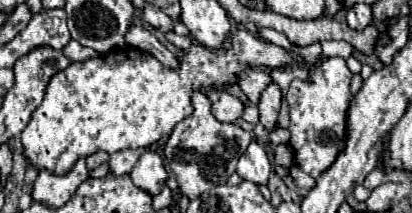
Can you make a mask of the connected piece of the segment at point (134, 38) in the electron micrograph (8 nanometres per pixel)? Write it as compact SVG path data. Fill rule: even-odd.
M131 26L129 32L125 34L125 42L129 48L135 48L135 50L141 50L141 52L149 52L153 54L157 60L161 60L165 66L169 68L175 68L177 66L177 60L173 56L173 52L169 48L165 48L147 28L143 26Z

